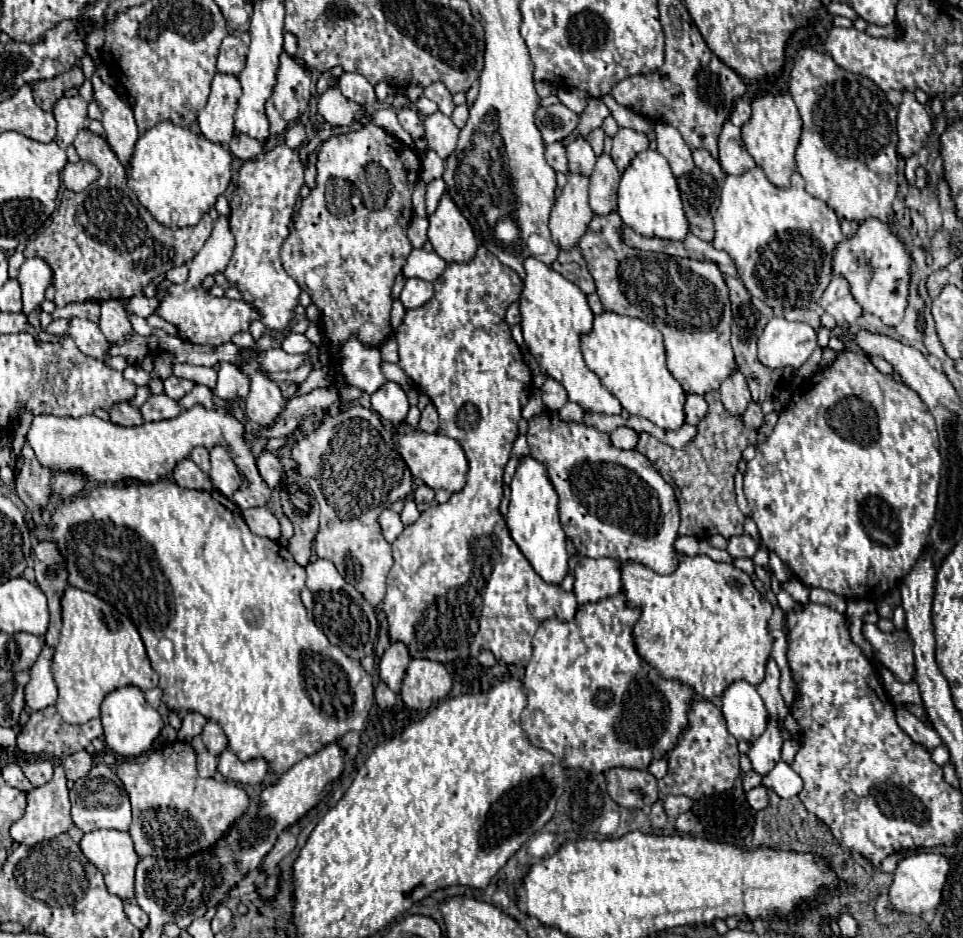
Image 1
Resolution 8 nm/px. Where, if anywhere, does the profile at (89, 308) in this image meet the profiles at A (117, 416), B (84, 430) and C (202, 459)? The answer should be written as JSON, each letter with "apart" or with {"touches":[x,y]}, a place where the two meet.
{"A":"apart","B":"apart","C":"apart"}

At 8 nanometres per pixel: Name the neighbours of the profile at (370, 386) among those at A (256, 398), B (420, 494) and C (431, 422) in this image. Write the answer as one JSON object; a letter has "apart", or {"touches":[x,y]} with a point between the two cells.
{"A":"apart","B":"apart","C":"apart"}

